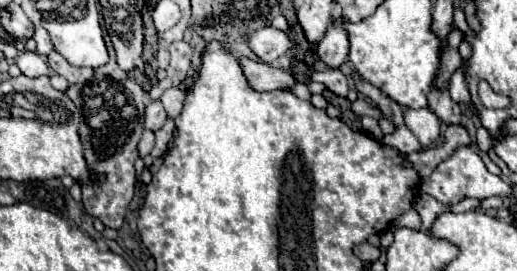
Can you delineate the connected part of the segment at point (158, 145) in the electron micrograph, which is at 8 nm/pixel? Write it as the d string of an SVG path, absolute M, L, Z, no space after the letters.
M161 128L155 132L155 148L151 150L151 156L153 158L163 158L167 148L169 148L169 142L173 138L173 130L175 128Z

